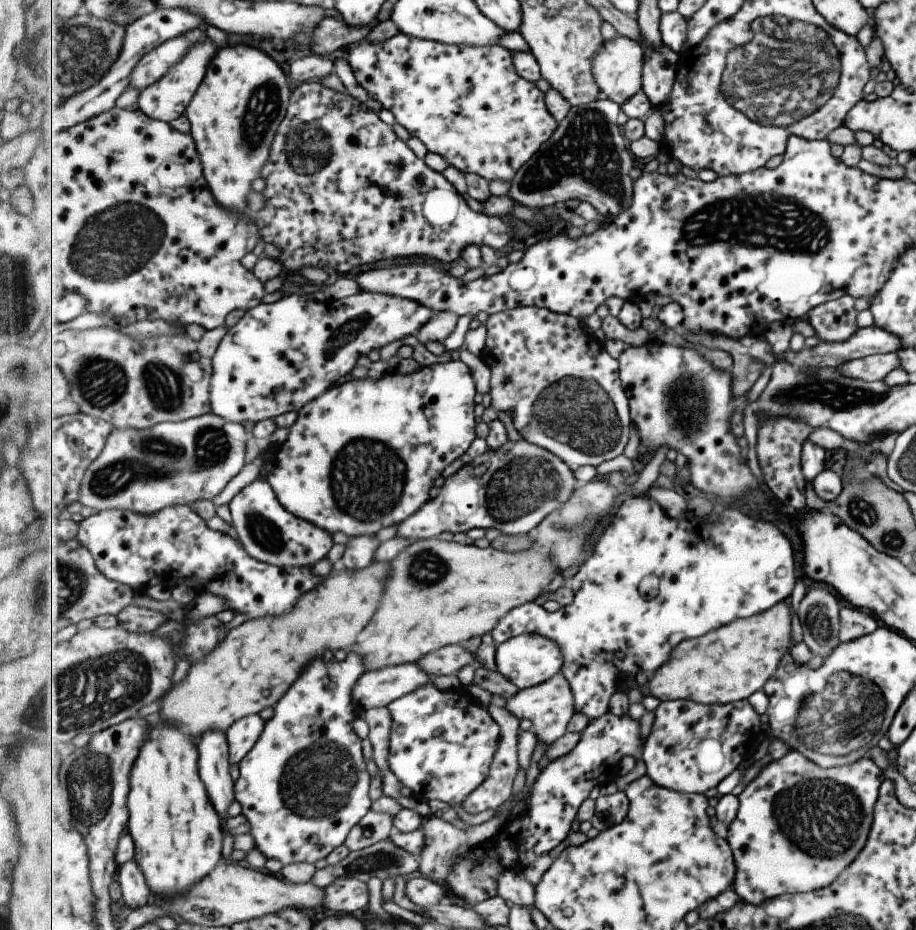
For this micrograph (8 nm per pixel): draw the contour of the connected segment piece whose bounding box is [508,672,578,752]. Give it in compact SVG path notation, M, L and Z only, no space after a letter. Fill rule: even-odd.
M564 673L557 674L544 684L529 688L520 689L518 694L508 700L508 710L512 710L512 714L516 714L518 718L528 718L533 722L533 730L539 736L540 740L544 740L544 744L550 748L570 733L570 722L576 716L578 708L576 708L576 696L570 680L564 676Z

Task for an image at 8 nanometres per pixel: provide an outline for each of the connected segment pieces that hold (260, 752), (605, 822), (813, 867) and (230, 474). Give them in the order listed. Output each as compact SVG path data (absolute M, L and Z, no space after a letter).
M353 649L348 657L341 662L338 660L326 660L324 658L318 658L314 660L302 674L302 678L294 684L294 690L290 690L286 694L286 698L282 698L280 704L275 706L276 714L272 720L269 720L266 724L265 732L260 738L260 742L256 744L254 750L239 764L241 770L241 777L236 784L236 798L242 806L242 815L246 817L250 824L250 834L256 838L257 848L269 859L278 859L284 864L284 866L310 862L316 864L320 862L322 858L328 858L337 848L346 845L350 833L354 828L365 820L366 815L372 810L374 806L374 800L370 796L370 788L372 788L372 775L369 774L369 762L366 761L364 756L364 744L362 744L362 737L356 732L354 728L354 722L358 720L359 713L357 707L354 706L354 688L358 684L358 680L364 676L366 668L366 662L364 662L364 656L359 649Z
M626 791L610 796L601 795L597 799L597 813L592 822L600 832L622 824L631 810L631 800Z
M790 750L784 758L772 762L752 784L738 790L742 806L728 832L738 867L734 882L738 894L750 904L765 904L788 892L814 892L837 881L840 872L849 866L866 844L884 779L872 756L826 769L799 750Z
M213 412L186 422L164 422L148 430L114 429L101 457L86 473L80 504L100 512L120 509L152 516L169 507L192 507L200 501L216 500L249 463L251 436L244 424L226 420Z

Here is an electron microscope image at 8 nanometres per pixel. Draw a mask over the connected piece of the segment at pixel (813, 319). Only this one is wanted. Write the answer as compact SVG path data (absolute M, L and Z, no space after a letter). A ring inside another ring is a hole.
M845 295L810 310L807 318L815 336L826 342L842 342L856 334L854 298Z

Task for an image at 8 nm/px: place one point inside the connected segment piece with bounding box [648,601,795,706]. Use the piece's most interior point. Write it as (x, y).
(730, 665)

